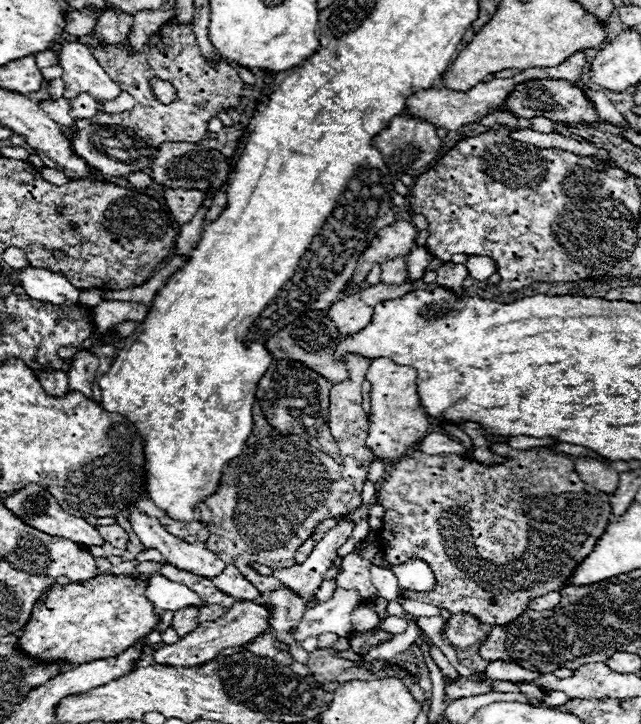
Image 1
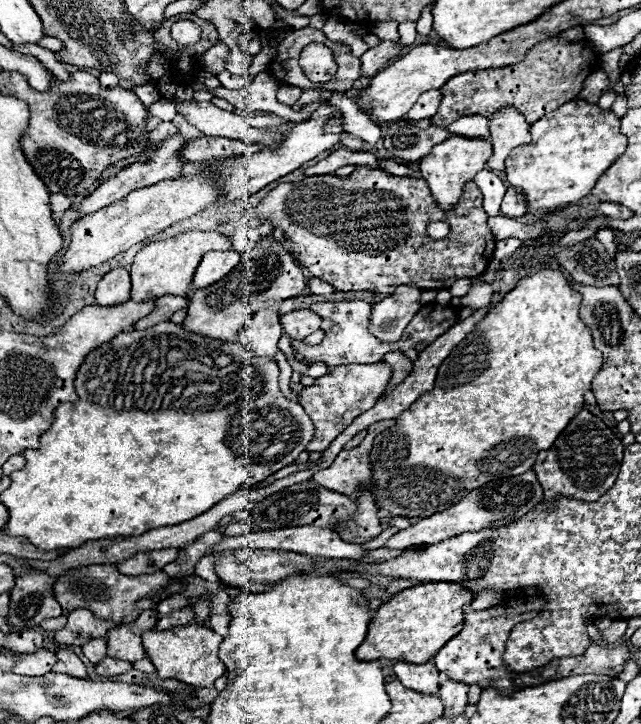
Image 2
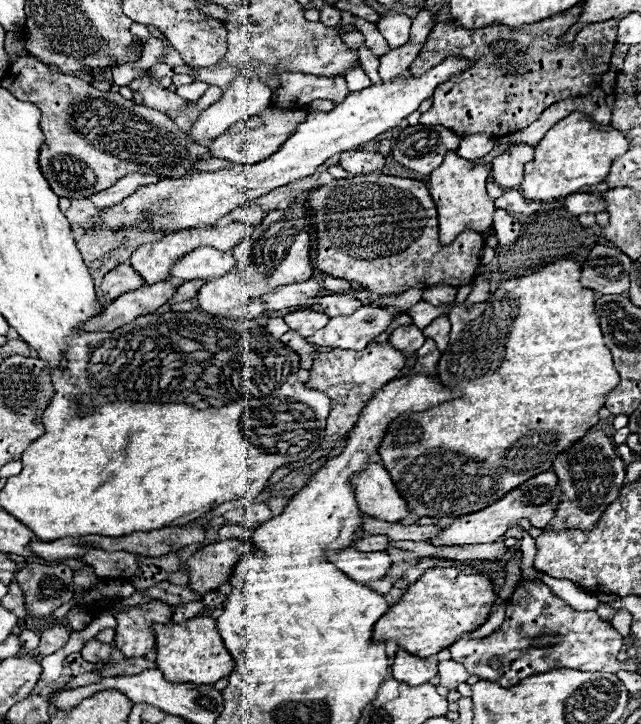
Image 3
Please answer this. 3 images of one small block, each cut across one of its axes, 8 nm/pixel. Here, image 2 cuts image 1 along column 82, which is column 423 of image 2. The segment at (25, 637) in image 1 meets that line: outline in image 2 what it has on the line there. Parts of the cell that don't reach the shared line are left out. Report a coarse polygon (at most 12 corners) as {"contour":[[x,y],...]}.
{"contour":[[422,582],[376,610],[366,662],[424,664],[464,624],[474,594]]}

